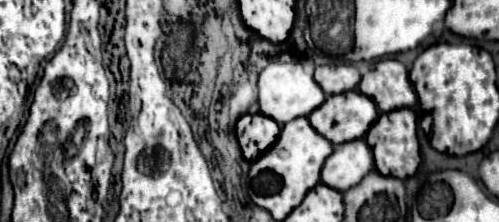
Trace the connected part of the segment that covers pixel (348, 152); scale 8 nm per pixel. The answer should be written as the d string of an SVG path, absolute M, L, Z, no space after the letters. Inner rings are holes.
M358 138L334 146L334 152L322 166L322 184L338 192L346 192L346 188L358 184L358 180L362 180L362 176L366 176L366 172L370 170L374 170L370 146L364 138Z

